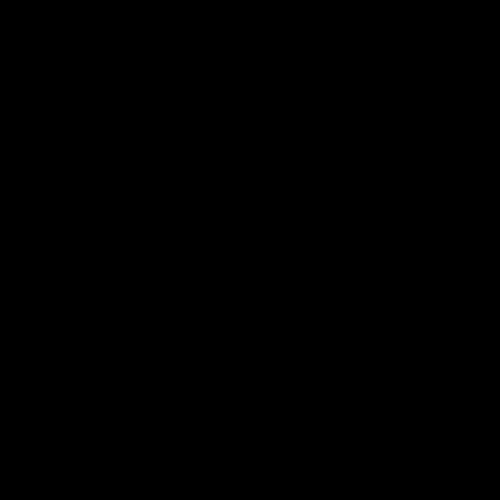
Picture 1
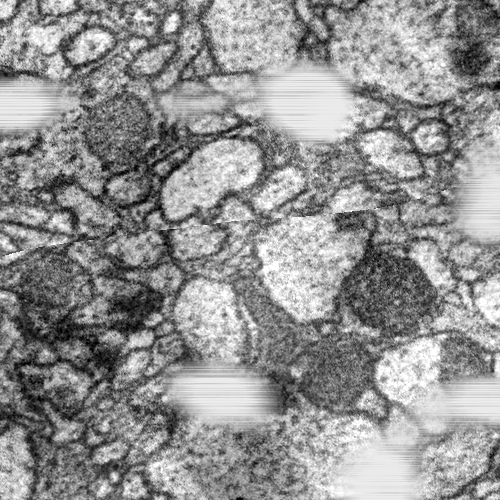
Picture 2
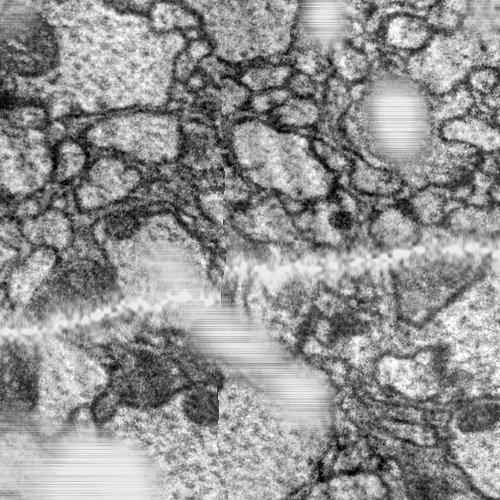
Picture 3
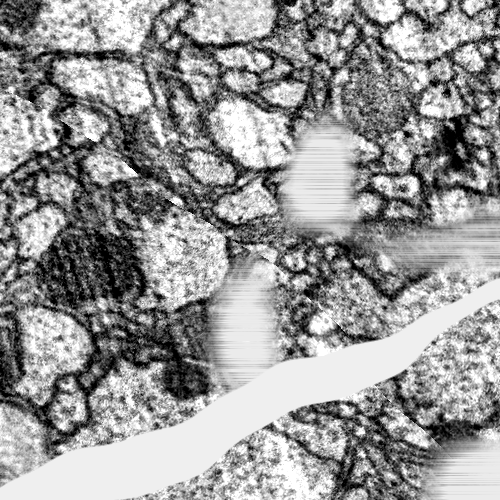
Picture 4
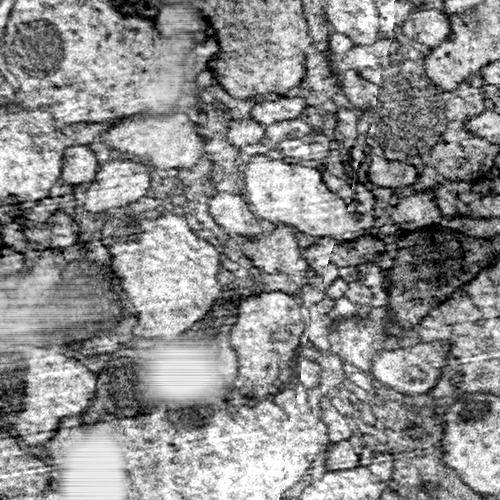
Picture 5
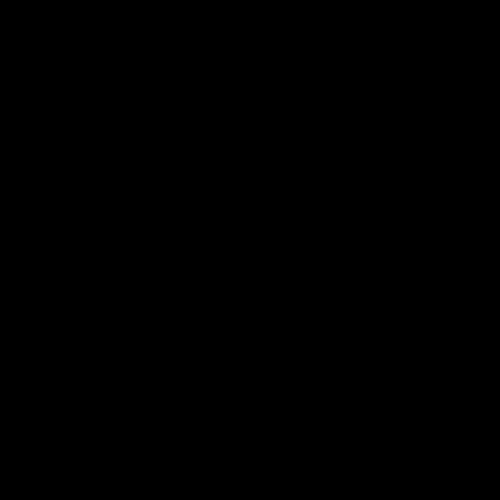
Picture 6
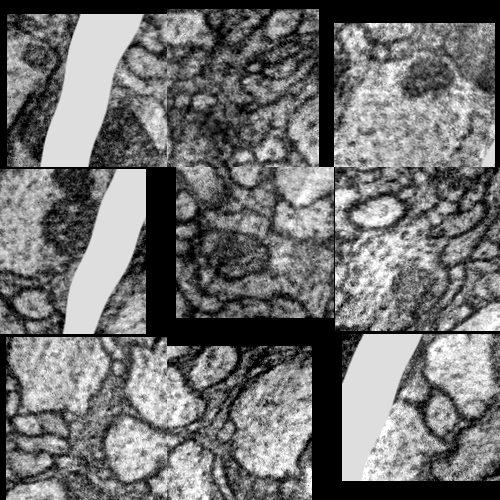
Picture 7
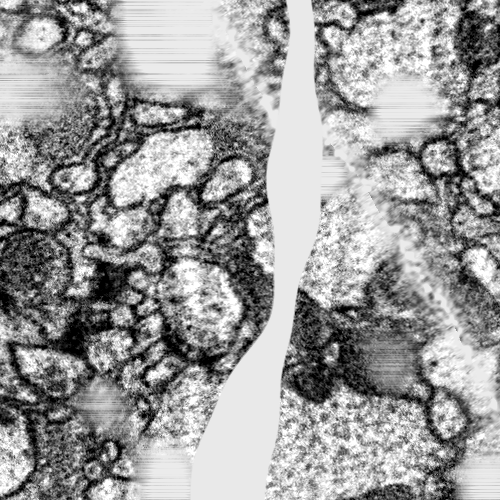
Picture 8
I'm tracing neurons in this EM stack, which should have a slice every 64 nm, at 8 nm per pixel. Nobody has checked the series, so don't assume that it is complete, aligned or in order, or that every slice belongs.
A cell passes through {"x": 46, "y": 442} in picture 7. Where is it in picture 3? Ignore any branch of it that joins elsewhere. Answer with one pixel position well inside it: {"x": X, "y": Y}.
{"x": 230, "y": 97}

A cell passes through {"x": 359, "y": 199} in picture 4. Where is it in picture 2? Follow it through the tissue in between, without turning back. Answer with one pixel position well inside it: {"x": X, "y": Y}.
{"x": 92, "y": 220}

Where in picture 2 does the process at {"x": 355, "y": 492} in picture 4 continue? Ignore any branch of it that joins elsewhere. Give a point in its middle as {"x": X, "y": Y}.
{"x": 133, "y": 486}

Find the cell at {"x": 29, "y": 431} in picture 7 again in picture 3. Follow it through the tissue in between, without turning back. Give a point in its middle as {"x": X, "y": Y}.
{"x": 260, "y": 78}

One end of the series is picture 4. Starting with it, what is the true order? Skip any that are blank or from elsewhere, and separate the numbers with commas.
4, 3, 5, 8, 2, 7

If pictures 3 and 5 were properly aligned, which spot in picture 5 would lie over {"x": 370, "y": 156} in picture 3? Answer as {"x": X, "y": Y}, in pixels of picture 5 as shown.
{"x": 385, "y": 150}

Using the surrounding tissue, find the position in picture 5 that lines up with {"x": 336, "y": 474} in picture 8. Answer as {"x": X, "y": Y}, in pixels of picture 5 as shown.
{"x": 186, "y": 499}

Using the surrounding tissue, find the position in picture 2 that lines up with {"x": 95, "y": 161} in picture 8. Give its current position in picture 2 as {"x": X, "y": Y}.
{"x": 150, "y": 170}

